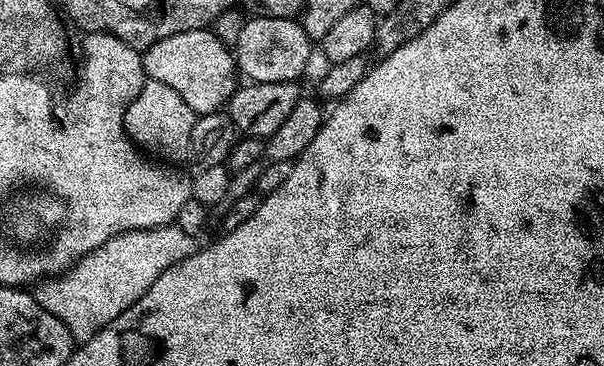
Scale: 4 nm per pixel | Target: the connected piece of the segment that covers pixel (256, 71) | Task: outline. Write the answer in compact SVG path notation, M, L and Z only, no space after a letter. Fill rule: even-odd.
M251 16L236 46L236 64L243 78L251 82L280 83L298 81L310 61L310 36L297 20Z

